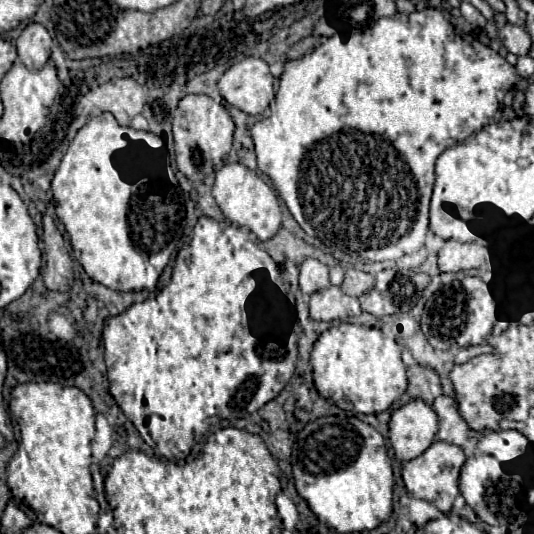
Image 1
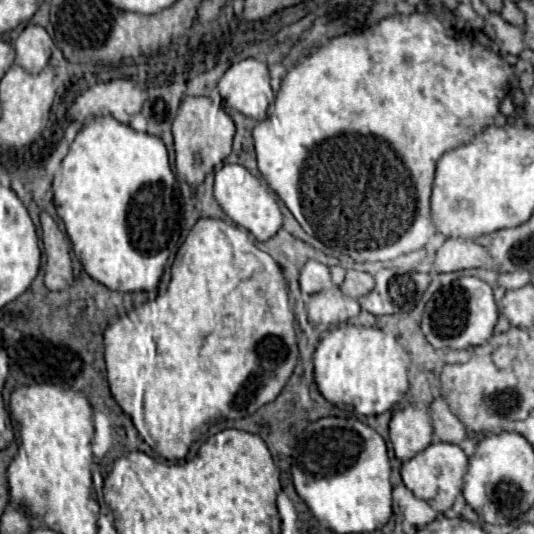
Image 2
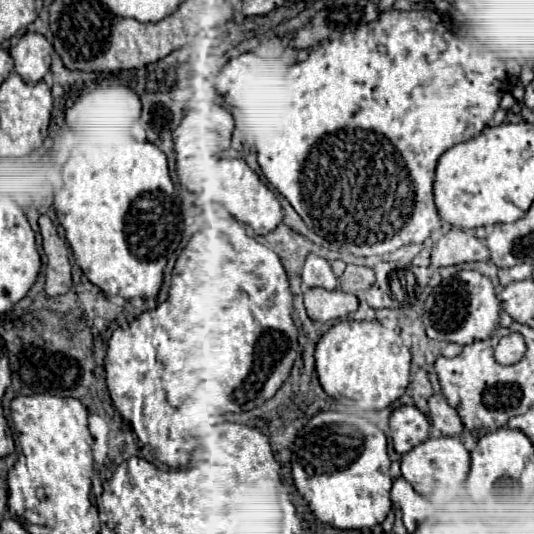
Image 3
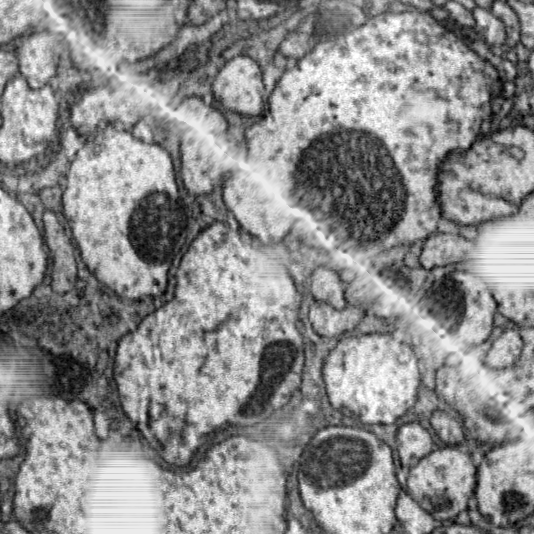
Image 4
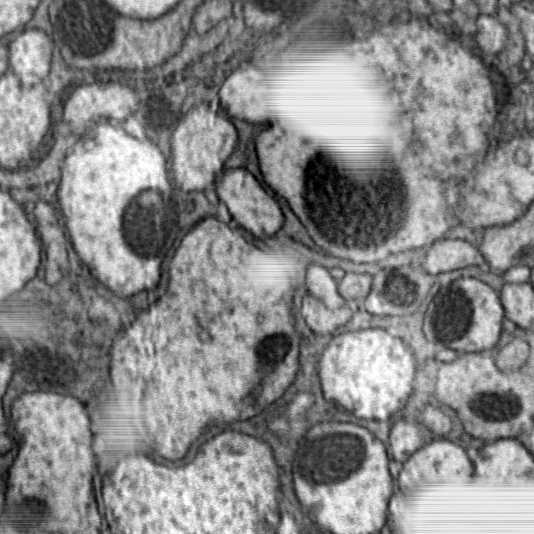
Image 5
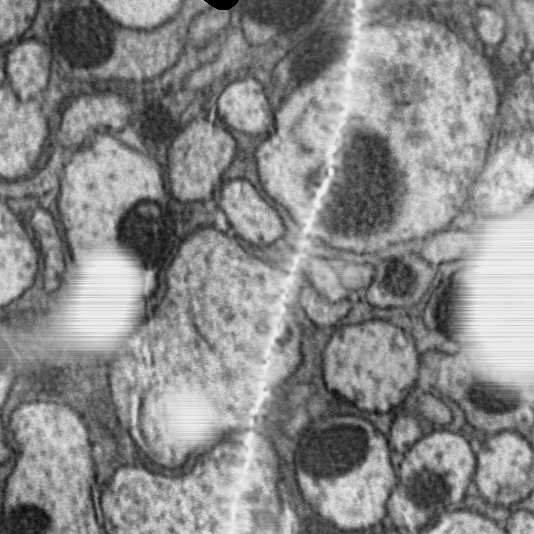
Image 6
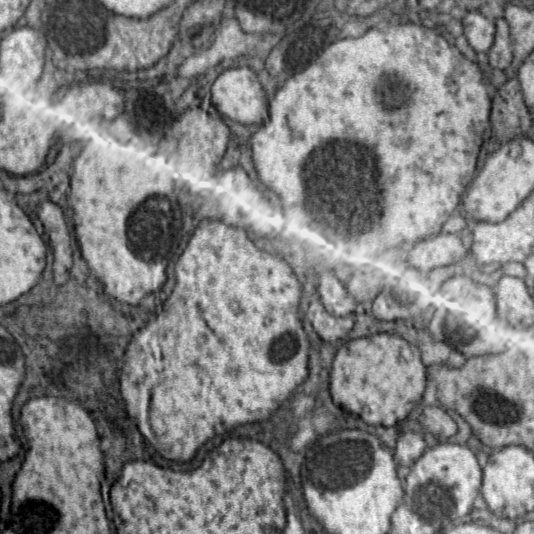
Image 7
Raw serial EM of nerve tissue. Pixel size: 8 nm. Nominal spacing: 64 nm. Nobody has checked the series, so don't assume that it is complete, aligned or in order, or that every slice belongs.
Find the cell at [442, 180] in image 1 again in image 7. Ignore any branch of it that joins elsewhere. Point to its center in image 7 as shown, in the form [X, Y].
[516, 171]

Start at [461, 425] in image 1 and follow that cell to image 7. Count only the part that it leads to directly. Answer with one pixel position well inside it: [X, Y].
[434, 420]

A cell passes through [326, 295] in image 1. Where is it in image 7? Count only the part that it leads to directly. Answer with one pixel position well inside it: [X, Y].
[331, 329]

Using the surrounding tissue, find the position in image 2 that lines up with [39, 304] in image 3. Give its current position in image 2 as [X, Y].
[39, 298]

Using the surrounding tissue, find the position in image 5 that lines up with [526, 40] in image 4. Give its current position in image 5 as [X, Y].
[532, 46]

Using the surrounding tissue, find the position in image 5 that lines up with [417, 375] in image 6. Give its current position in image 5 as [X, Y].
[415, 384]

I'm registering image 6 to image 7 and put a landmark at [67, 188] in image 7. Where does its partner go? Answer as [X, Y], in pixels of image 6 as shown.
[57, 193]

